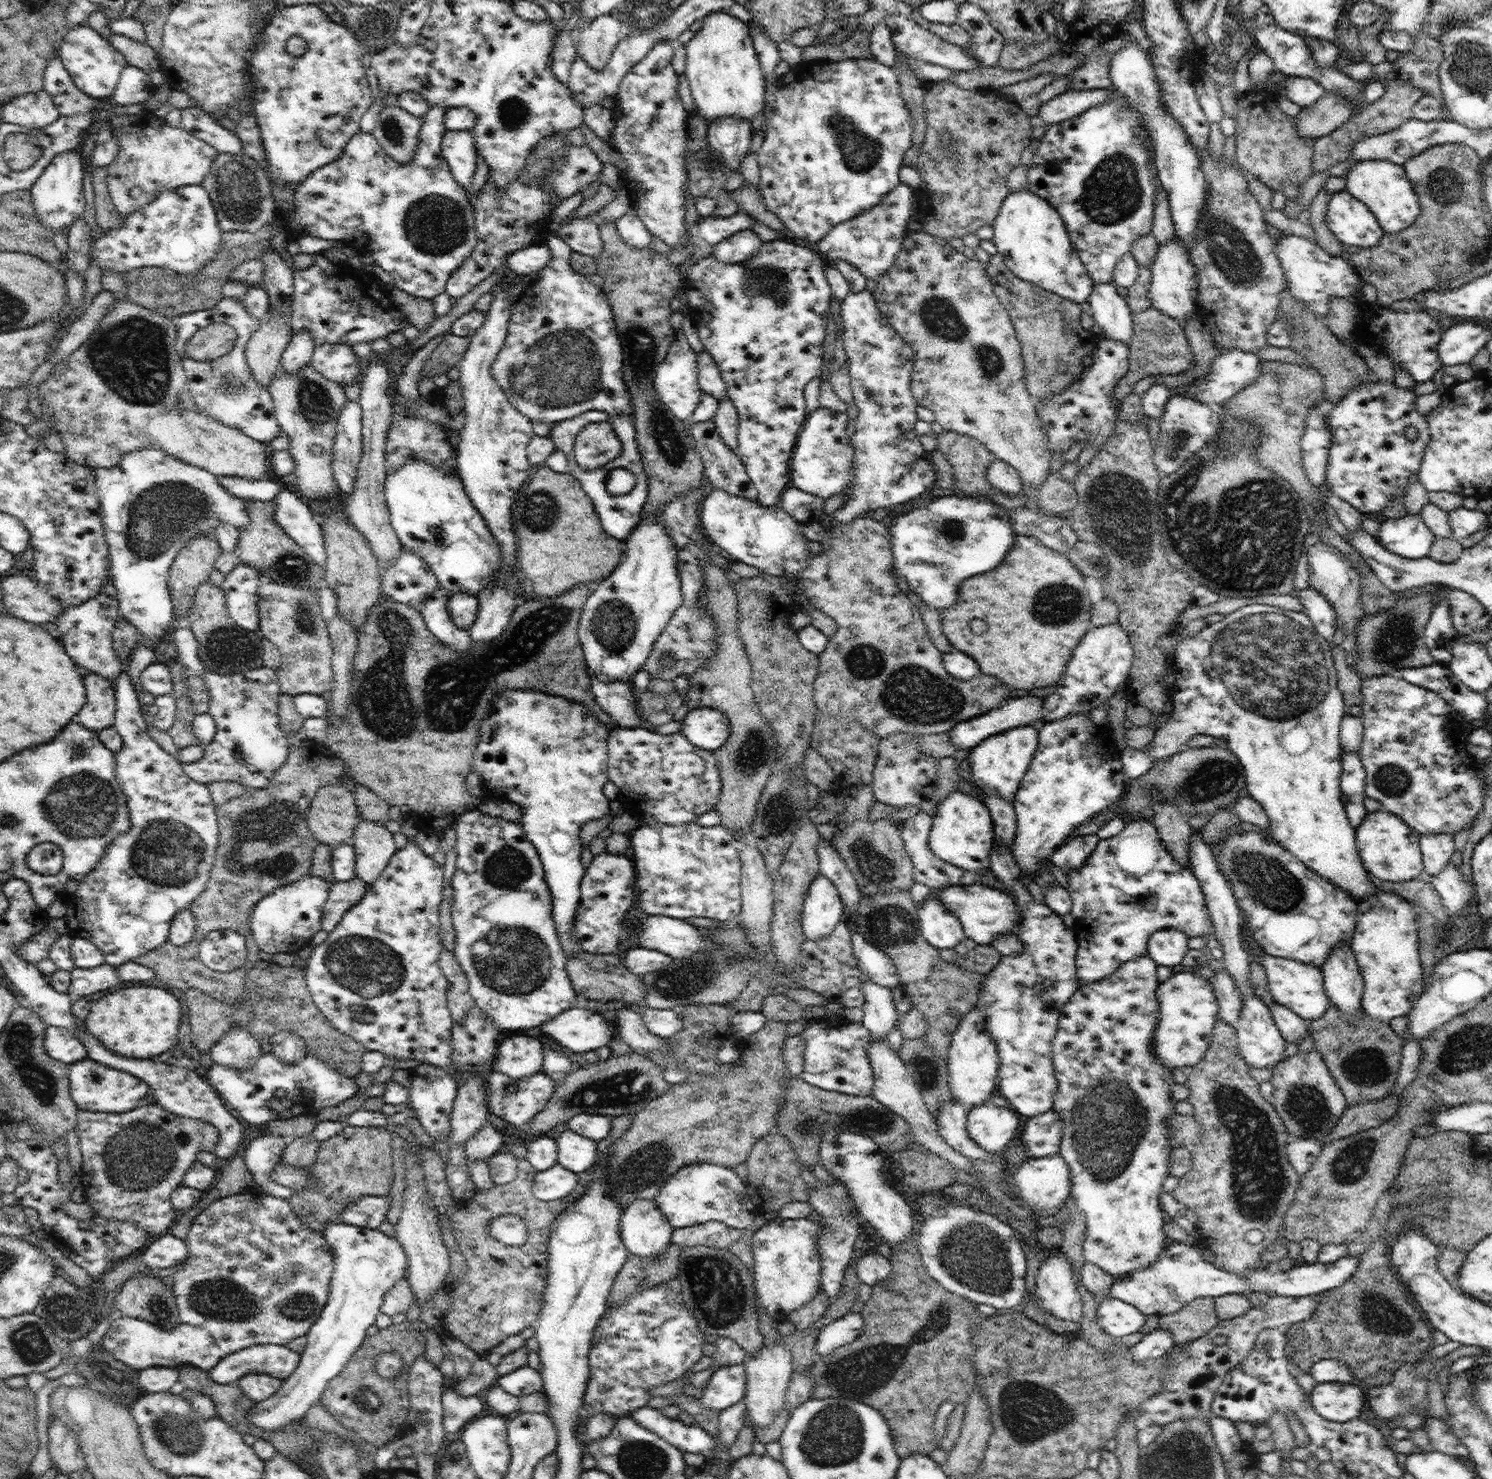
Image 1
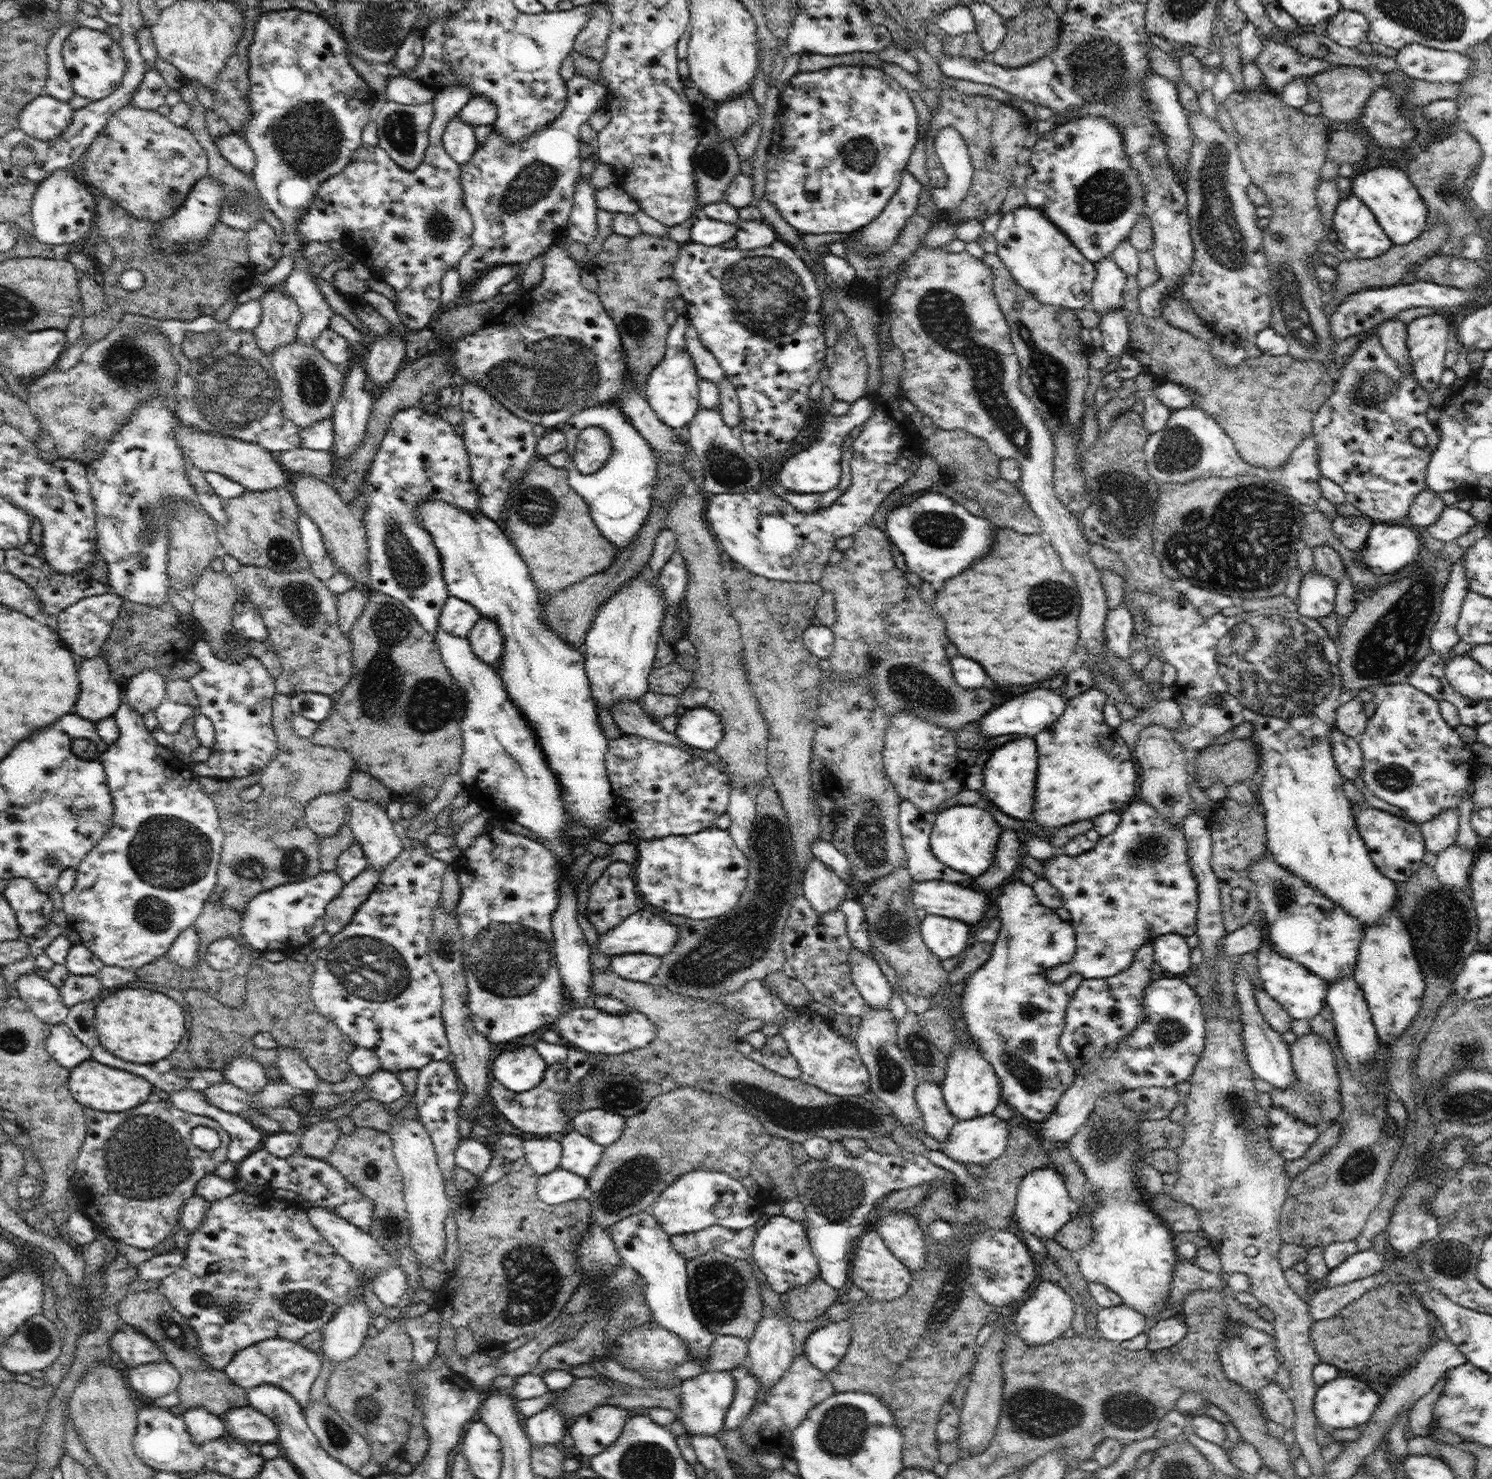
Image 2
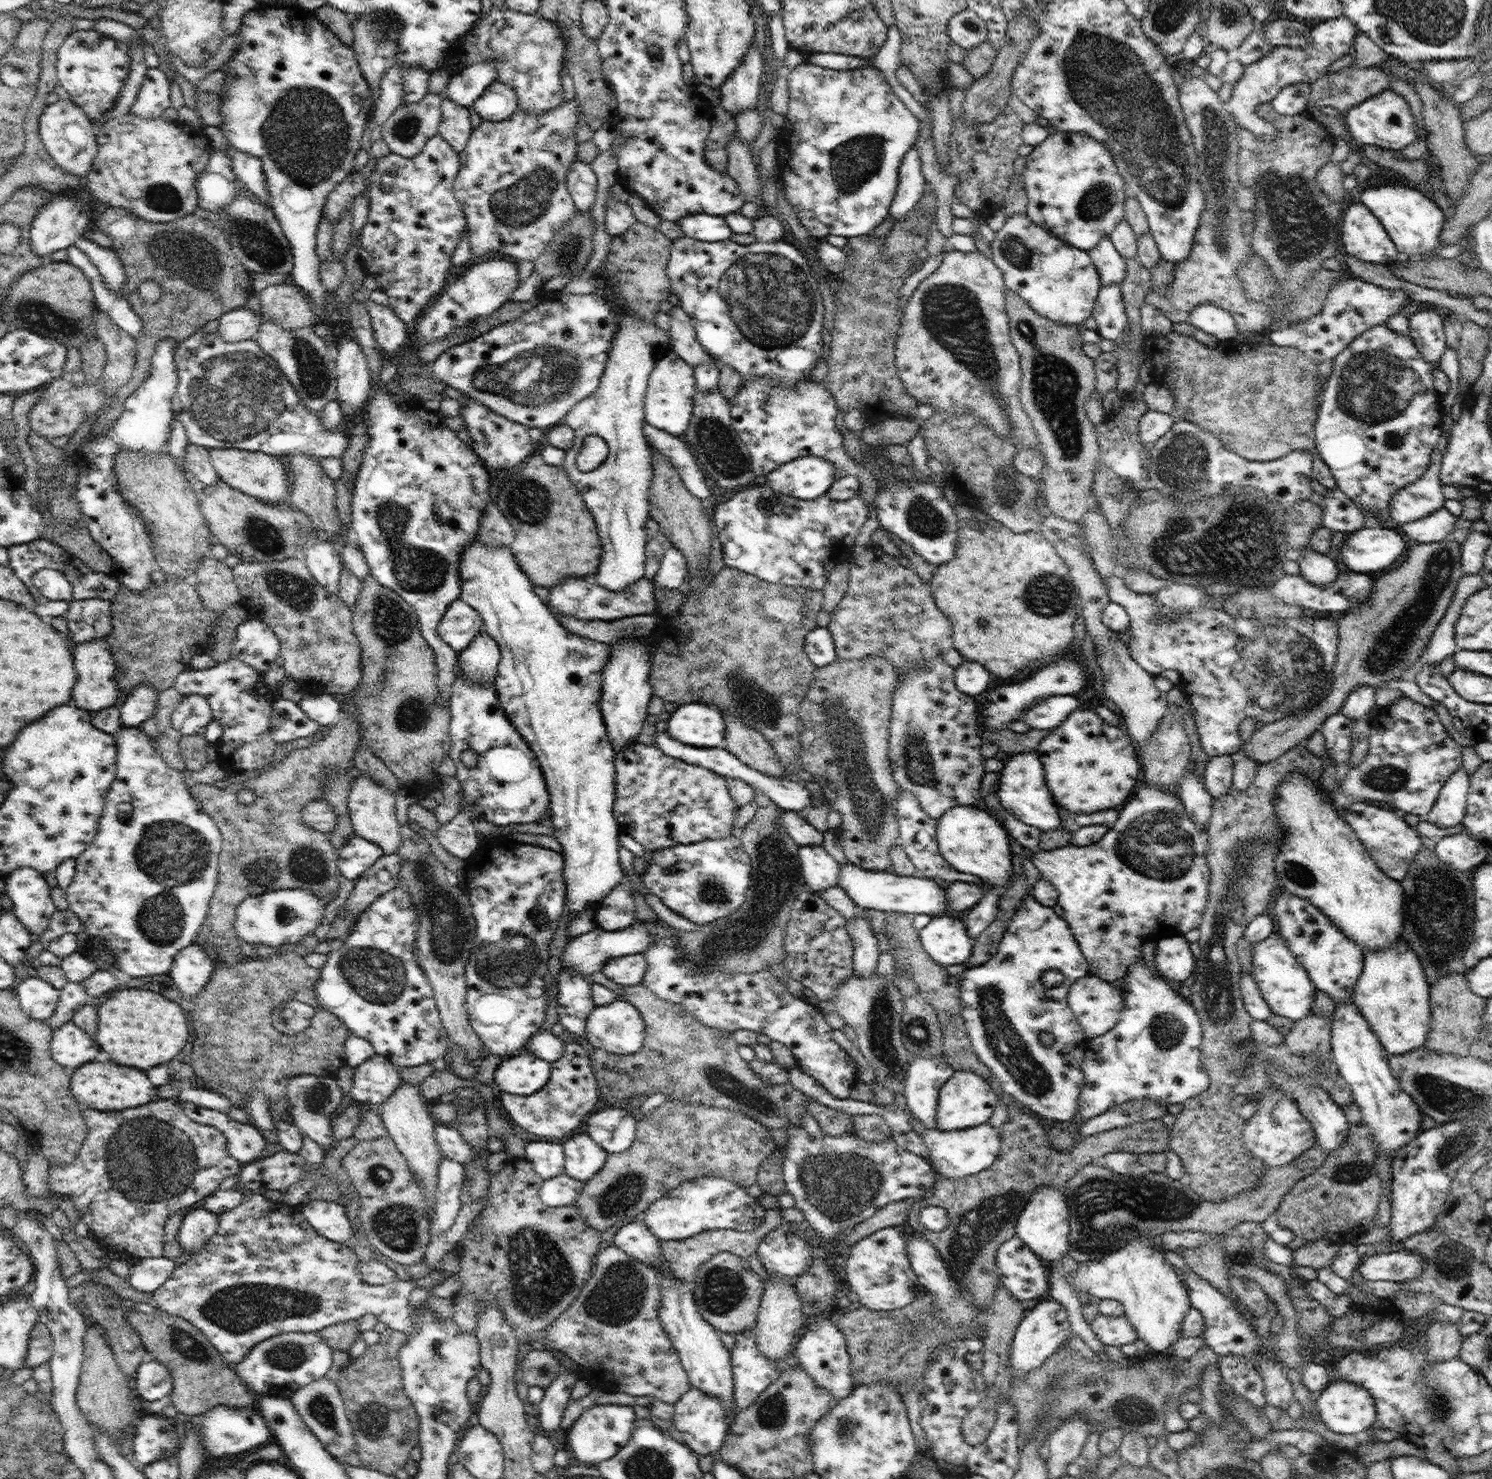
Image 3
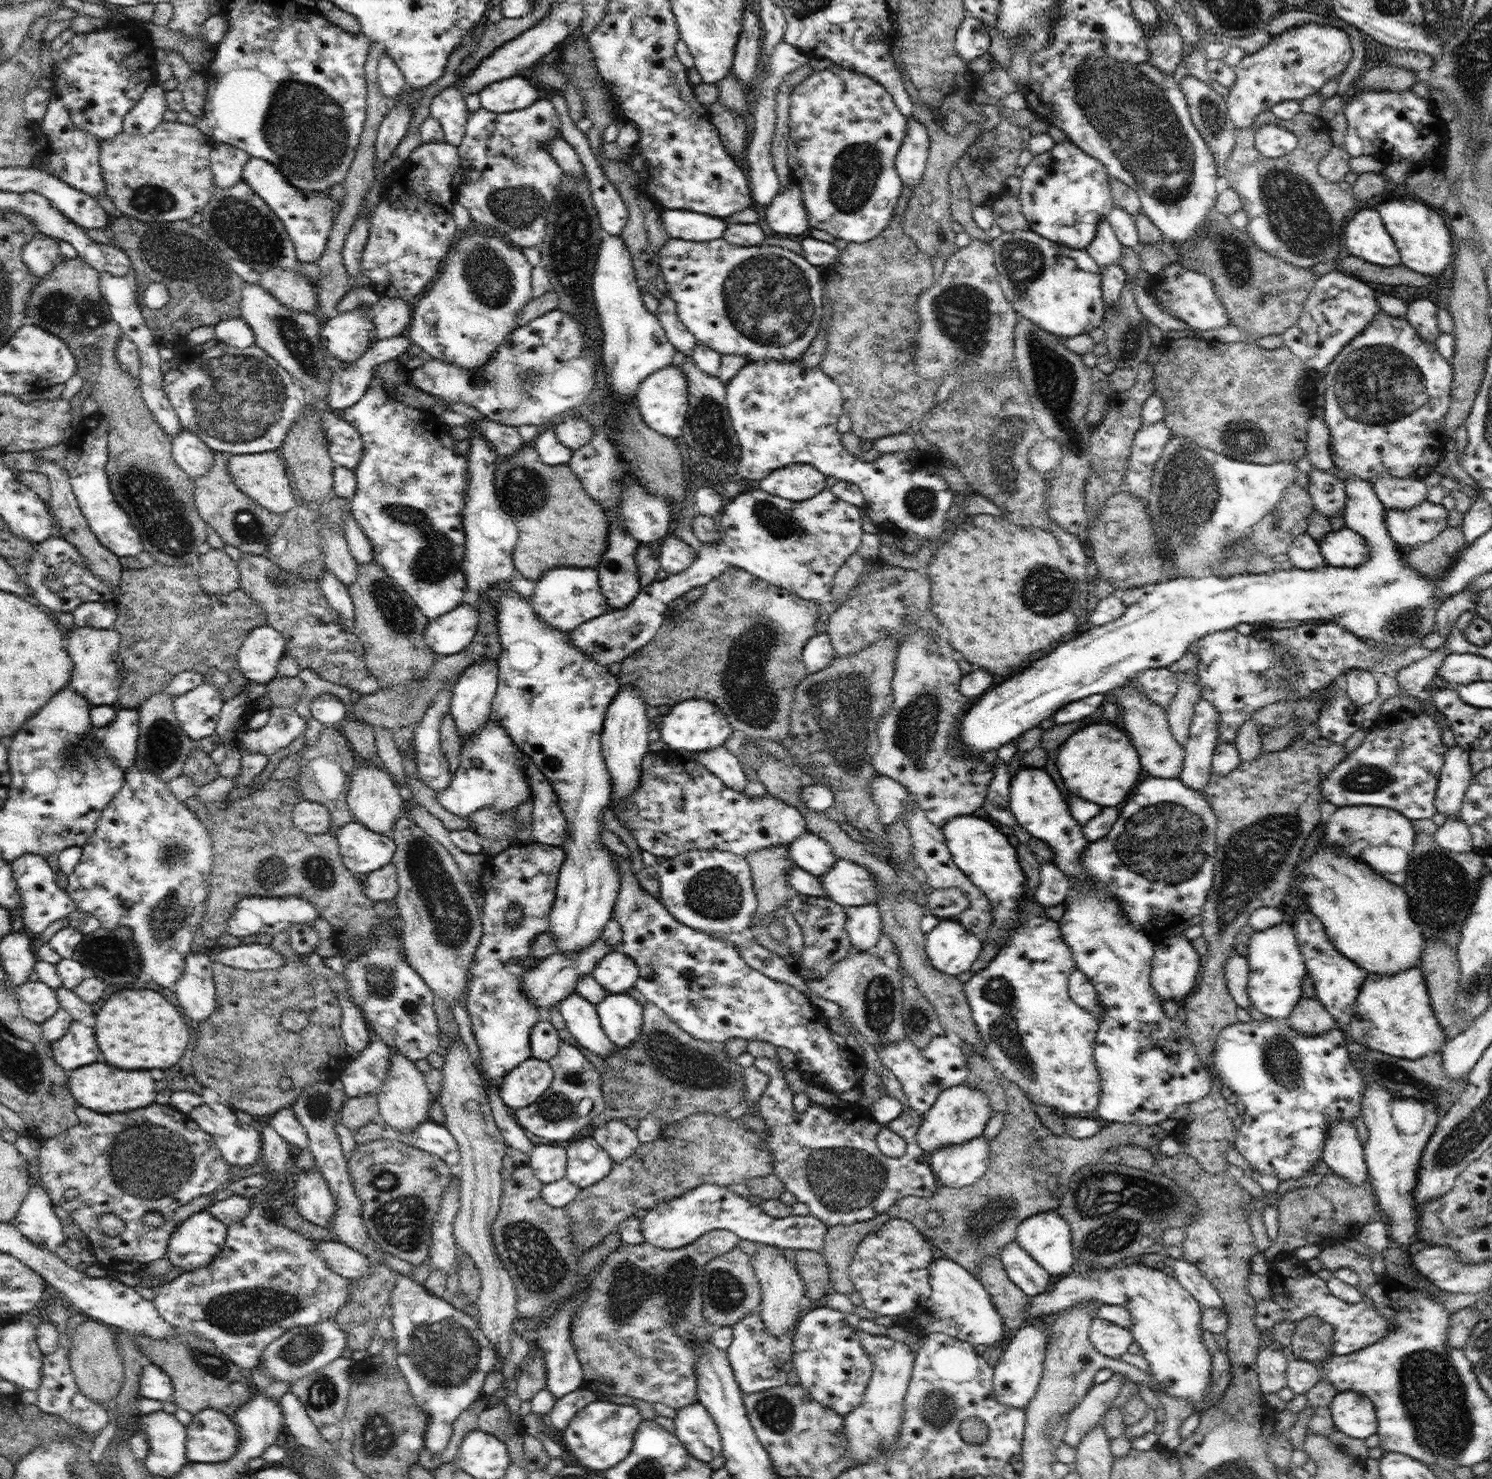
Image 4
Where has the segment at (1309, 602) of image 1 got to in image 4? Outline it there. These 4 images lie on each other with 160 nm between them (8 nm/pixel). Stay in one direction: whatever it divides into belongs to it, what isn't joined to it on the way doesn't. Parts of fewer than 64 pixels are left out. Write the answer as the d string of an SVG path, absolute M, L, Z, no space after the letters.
M1307 532L1290 543L1287 555L1293 566L1302 570L1314 570L1327 565L1320 552L1319 542Z

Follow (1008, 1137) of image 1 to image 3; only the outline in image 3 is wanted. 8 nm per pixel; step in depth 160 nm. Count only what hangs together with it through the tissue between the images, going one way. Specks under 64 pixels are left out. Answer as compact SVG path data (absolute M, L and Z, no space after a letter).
M916 1119L913 1124L915 1131L923 1138L928 1147L928 1159L939 1176L946 1178L962 1178L978 1174L986 1170L996 1160L1000 1152L1000 1129L994 1128L988 1122L970 1128L958 1130L929 1129Z

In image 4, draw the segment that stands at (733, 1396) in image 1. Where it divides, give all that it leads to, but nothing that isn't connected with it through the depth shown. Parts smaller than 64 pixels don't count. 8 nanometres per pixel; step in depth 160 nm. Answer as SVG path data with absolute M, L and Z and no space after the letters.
M700 1402L688 1404L678 1410L674 1422L676 1438L694 1458L708 1463L722 1455L718 1427Z

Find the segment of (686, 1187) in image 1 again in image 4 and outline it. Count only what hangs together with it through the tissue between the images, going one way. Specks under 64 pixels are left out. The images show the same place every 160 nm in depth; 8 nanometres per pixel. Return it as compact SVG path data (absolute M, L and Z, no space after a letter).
M705 1183L683 1192L682 1196L658 1202L641 1219L642 1235L648 1244L658 1249L676 1249L696 1241L708 1232L725 1229L740 1239L762 1245L772 1245L782 1250L798 1252L808 1250L823 1253L826 1224L814 1216L773 1218L762 1211L762 1206L752 1206L748 1198L730 1192L721 1185Z

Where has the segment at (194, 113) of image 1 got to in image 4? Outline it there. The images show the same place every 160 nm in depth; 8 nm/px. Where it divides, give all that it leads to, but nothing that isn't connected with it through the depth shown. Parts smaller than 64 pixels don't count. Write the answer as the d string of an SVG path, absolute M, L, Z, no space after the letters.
M251 157L244 165L242 181L250 185L255 194L260 196L284 223L299 263L316 263L326 250L328 235L339 215L341 203L334 200L328 191L304 192L296 188L288 182L275 164L262 158Z

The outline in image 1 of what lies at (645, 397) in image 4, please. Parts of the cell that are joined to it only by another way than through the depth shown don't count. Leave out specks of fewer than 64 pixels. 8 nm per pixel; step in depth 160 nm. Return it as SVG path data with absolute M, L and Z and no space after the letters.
M678 330L670 343L666 359L658 366L654 378L655 391L658 393L661 402L674 414L678 420L686 420L693 416L694 410L700 402L703 390L698 382L698 357L688 343L688 340Z

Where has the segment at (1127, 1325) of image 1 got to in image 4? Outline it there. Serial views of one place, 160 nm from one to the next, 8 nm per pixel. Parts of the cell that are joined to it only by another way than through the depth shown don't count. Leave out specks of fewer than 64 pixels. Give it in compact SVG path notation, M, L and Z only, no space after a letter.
M1096 1315L1090 1325L1089 1340L1102 1354L1113 1359L1124 1356L1128 1352L1128 1346L1134 1342L1131 1330Z

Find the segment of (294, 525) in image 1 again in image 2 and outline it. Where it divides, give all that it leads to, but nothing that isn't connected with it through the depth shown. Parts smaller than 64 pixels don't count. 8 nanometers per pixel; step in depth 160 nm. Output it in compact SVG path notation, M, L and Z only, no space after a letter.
M303 512L297 517L297 525L310 569L321 581L327 582L335 575L337 568L324 546L318 525L314 524L312 519Z

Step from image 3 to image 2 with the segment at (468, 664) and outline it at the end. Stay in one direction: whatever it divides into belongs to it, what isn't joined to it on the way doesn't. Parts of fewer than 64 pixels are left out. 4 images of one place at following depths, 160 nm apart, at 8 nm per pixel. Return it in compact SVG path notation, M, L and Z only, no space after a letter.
M481 616L467 639L470 641L473 653L486 664L492 666L501 660L505 644L497 620Z

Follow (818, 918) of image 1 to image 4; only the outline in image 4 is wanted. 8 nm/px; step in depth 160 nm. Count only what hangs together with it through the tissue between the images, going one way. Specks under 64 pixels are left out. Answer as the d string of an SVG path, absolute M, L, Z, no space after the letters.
M806 831L790 843L790 857L811 875L825 875L837 861L830 846L817 834Z

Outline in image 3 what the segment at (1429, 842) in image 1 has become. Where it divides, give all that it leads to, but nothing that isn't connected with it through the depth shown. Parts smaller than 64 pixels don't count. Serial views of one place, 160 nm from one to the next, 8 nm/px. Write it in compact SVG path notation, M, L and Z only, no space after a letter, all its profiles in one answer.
M1463 767L1458 768L1458 772L1452 772L1450 780L1439 792L1434 806L1424 819L1442 828L1460 824L1466 814L1469 780Z

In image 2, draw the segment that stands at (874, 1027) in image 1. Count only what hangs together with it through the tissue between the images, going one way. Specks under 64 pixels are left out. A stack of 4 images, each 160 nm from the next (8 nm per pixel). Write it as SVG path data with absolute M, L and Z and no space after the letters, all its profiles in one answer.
M853 947L848 962L854 985L865 1000L866 1006L872 1009L889 1008L894 990L890 987L874 957Z

